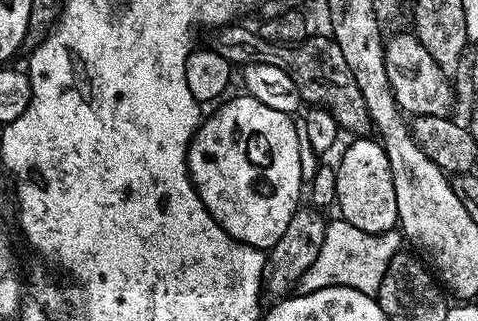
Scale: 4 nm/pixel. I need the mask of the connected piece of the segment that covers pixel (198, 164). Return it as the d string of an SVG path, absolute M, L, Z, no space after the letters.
M241 95L231 101L223 100L214 114L207 116L194 132L190 140L190 150L186 156L186 166L190 172L190 182L200 195L204 207L237 241L263 251L269 251L284 235L292 215L303 200L302 153L304 145L300 140L300 129L295 118L273 107L264 107L255 97Z

